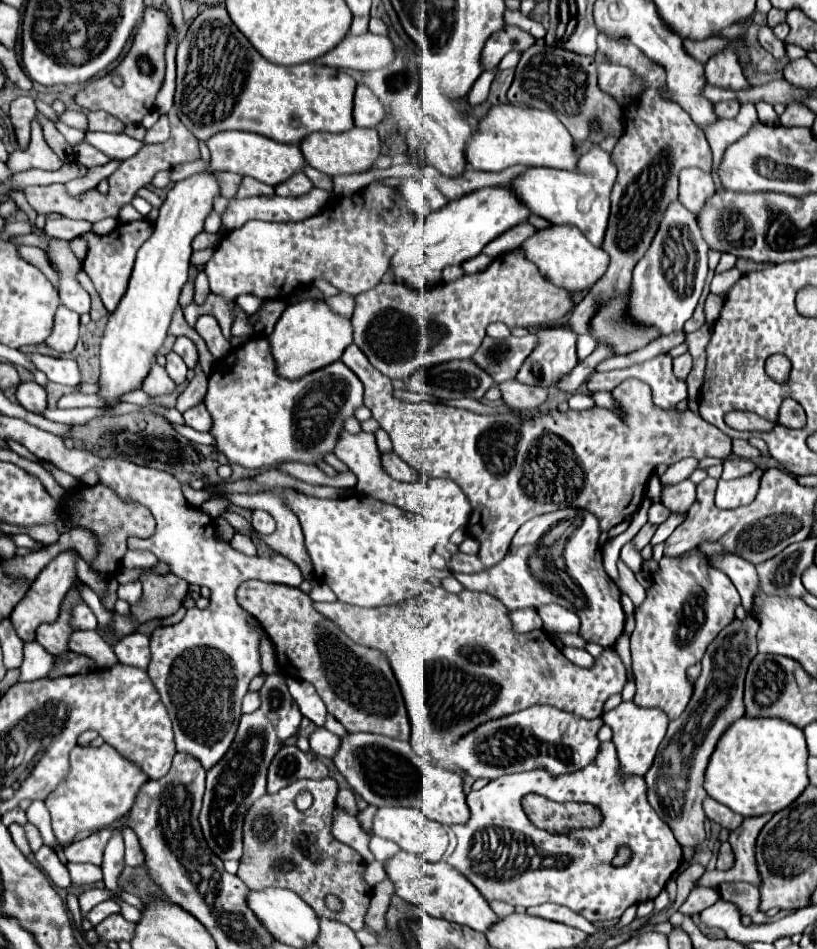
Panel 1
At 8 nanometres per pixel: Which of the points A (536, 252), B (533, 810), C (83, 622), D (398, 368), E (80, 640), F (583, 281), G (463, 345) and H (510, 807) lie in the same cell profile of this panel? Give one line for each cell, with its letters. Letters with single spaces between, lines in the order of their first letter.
A F
B
C
D G
E
H

